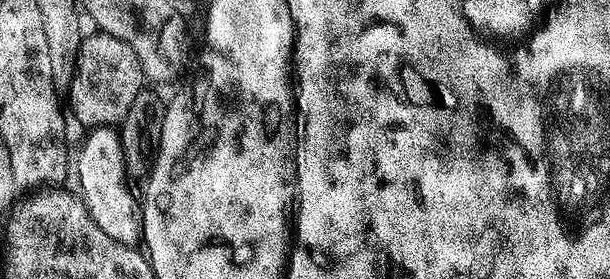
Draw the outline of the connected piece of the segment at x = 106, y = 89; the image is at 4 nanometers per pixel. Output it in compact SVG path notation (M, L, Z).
M98 30L92 33L83 37L69 89L75 120L87 130L122 124L125 114L129 114L129 106L133 106L133 98L145 88L141 62L137 62L133 49L121 42L121 38L113 38L113 34Z

